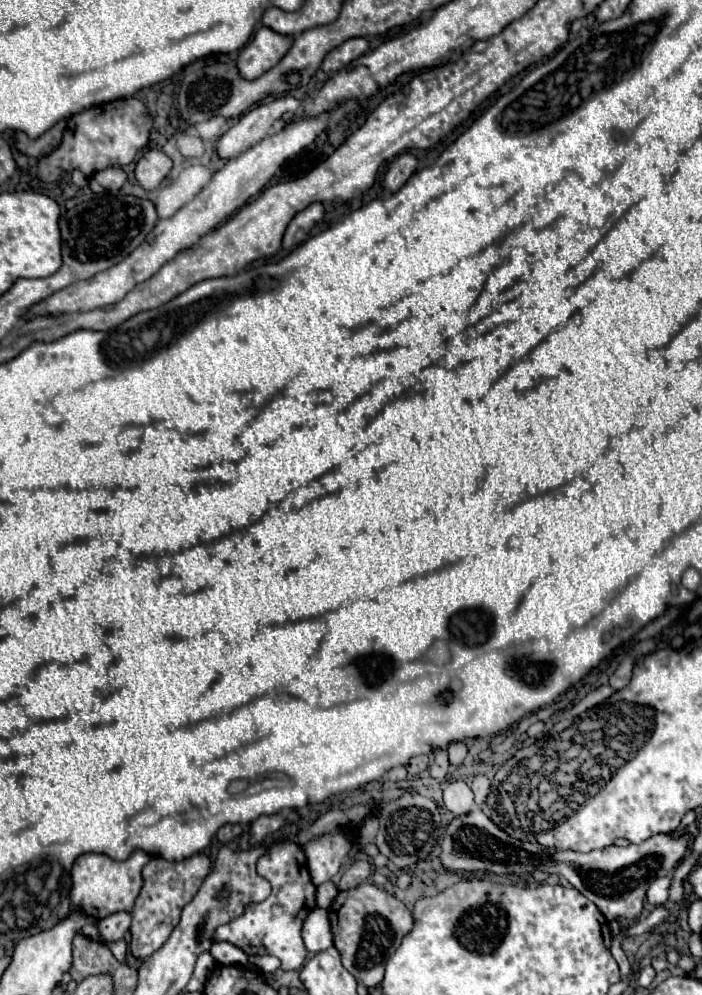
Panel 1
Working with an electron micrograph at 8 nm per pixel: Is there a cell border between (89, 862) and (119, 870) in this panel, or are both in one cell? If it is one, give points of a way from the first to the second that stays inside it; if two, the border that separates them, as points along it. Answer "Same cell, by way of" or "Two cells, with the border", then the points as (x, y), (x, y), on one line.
Same cell, by way of (107, 862)

